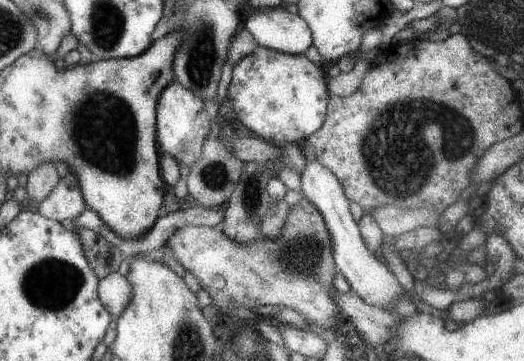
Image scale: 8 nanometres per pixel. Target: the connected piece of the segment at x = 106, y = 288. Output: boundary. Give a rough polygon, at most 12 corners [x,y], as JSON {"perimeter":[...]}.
{"perimeter":[[116,271],[99,280],[97,291],[106,310],[117,318],[133,288]]}

